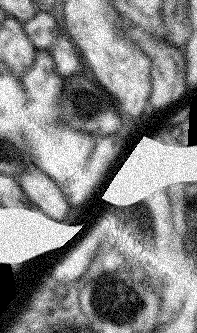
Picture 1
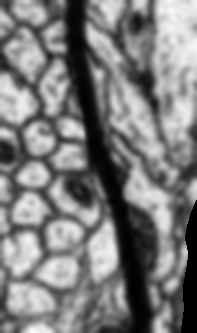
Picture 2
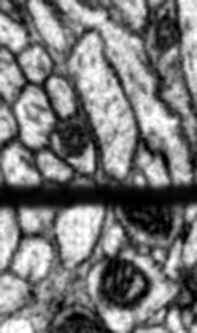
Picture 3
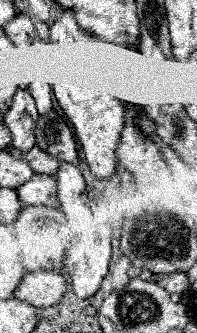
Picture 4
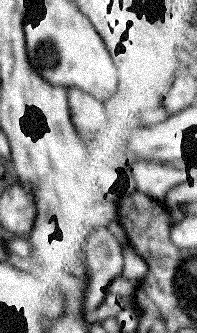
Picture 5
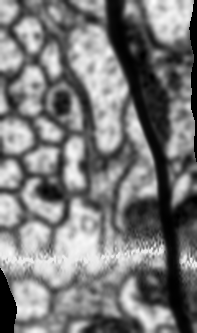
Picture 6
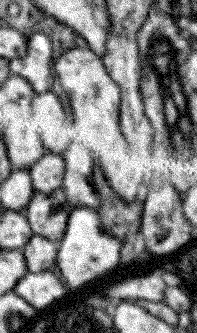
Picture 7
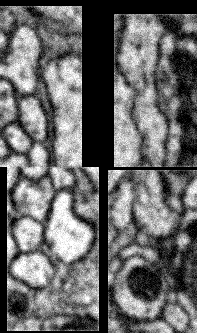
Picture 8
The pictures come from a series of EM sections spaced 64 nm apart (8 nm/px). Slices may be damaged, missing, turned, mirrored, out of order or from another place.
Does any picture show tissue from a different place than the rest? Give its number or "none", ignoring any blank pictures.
5

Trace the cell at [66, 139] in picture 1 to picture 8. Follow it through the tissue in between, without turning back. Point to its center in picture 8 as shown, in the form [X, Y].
[18, 141]

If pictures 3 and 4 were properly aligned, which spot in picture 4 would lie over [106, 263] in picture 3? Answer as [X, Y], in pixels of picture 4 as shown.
[117, 295]

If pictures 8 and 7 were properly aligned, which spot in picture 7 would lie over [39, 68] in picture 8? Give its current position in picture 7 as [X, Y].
[52, 67]

